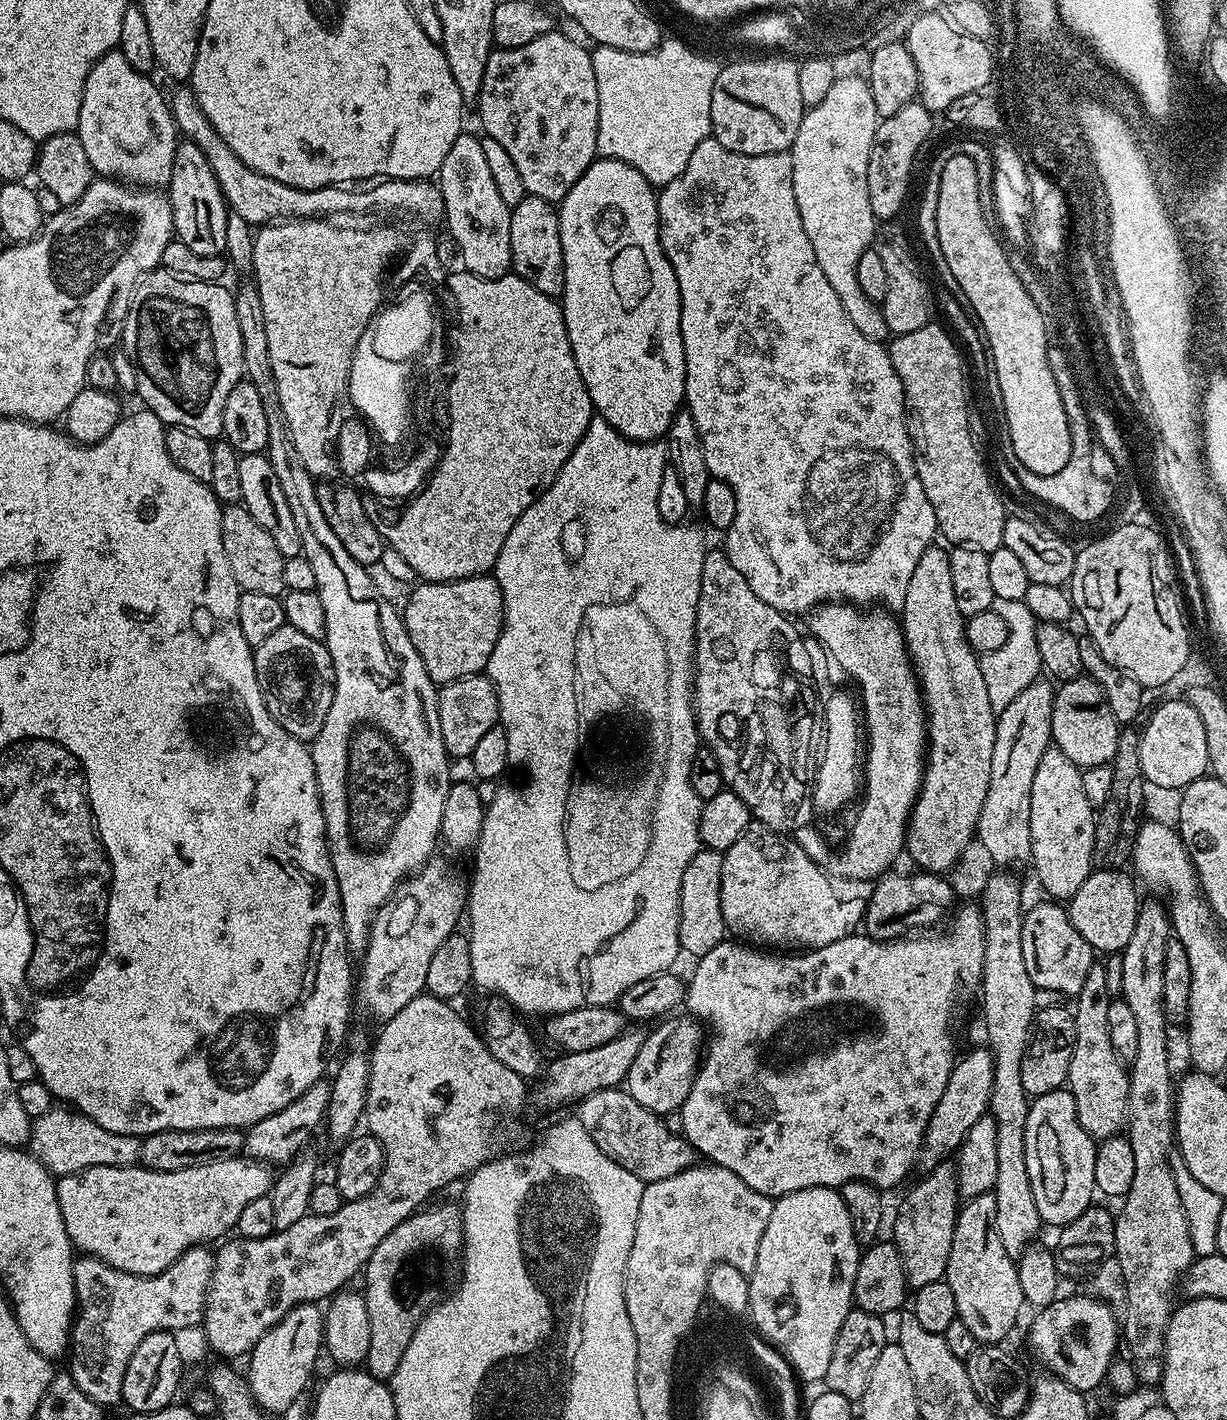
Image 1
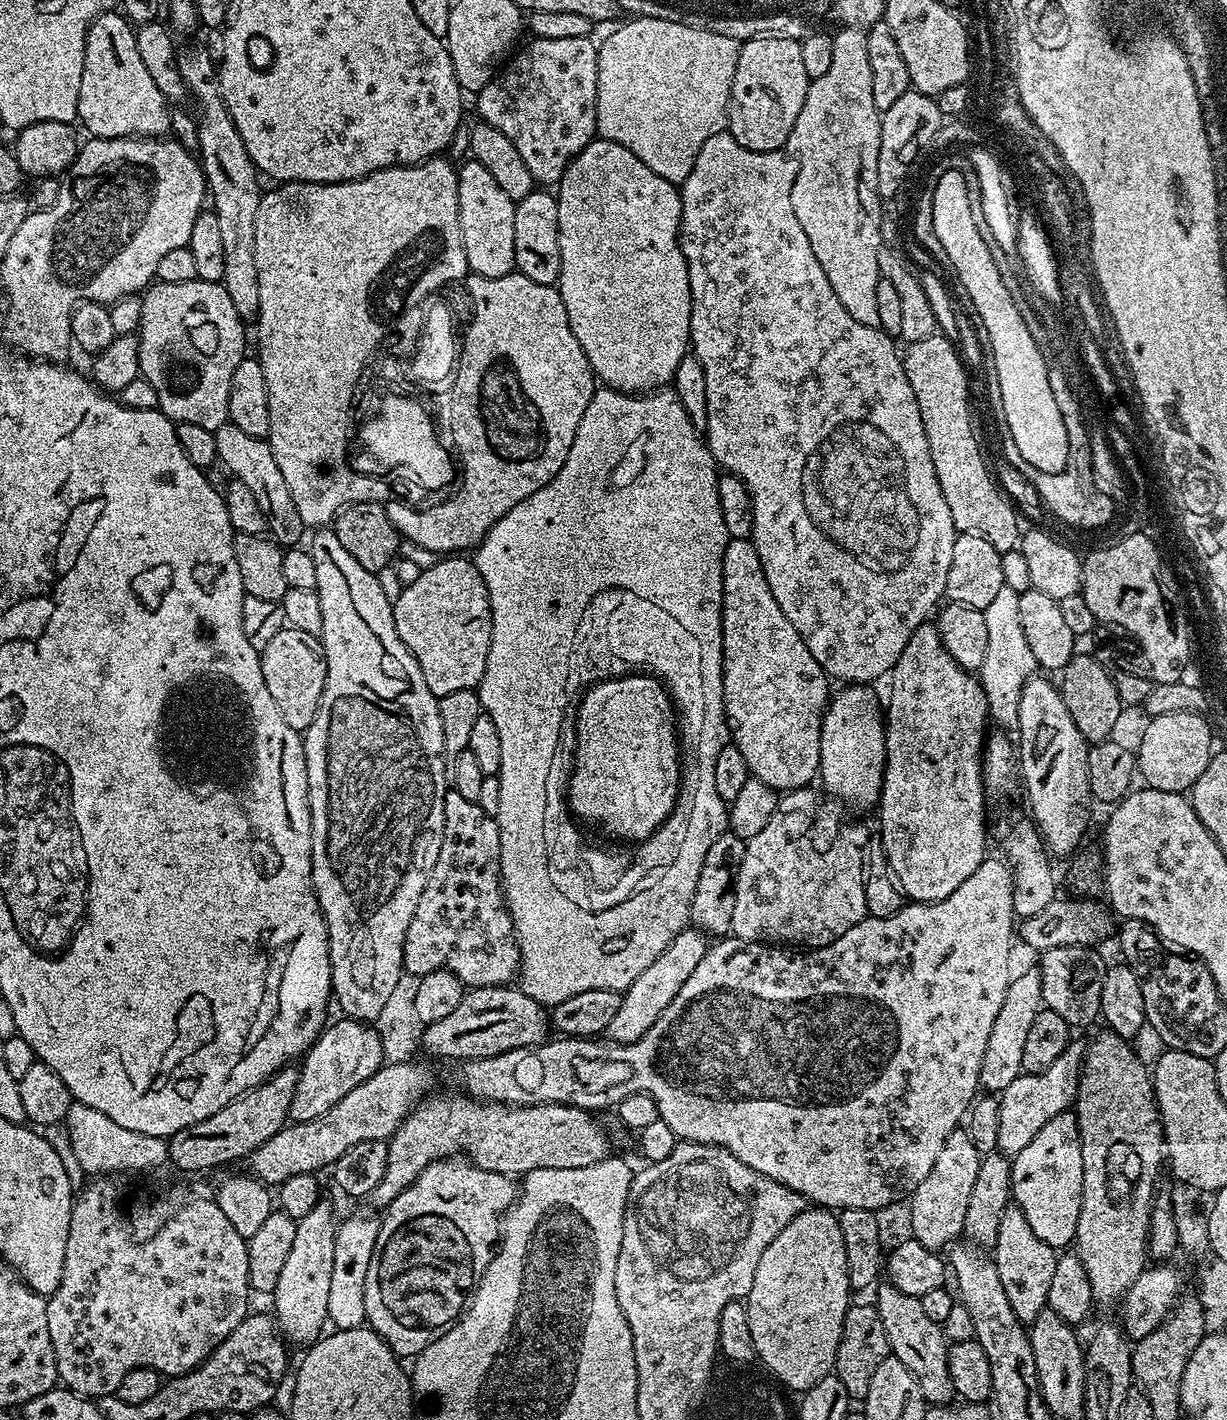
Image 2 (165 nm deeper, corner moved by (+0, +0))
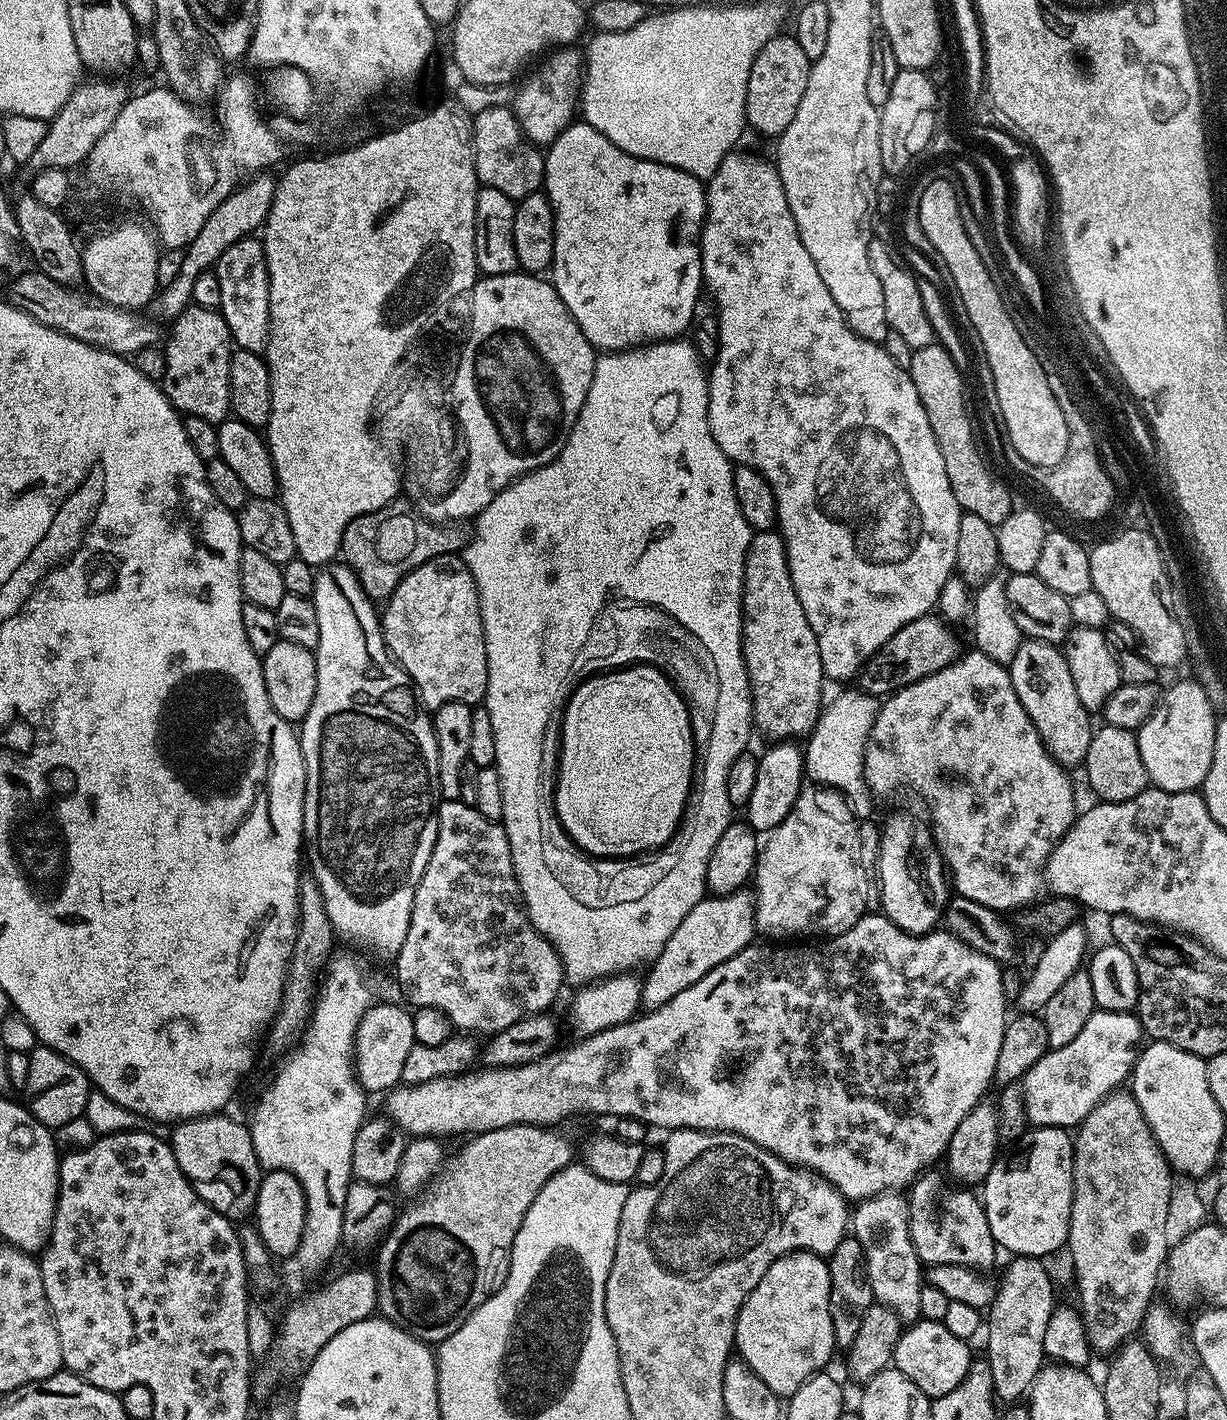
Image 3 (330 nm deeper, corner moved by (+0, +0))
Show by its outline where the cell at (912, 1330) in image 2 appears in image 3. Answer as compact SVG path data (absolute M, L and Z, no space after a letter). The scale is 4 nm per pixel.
M894 1191L859 1201L850 1216L850 1232L864 1251L873 1301L894 1310L901 1325L916 1323L921 1319L918 1305L922 1287L922 1265L910 1238L907 1199L899 1191Z

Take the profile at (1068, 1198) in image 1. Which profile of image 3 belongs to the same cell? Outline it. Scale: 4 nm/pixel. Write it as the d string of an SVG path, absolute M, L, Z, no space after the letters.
M1039 1126L1029 1127L1028 1131L1015 1141L1007 1149L1008 1152L1001 1155L992 1164L990 1174L984 1179L982 1185L982 1203L986 1210L986 1222L990 1222L990 1234L996 1239L997 1245L1004 1248L1012 1256L1035 1256L1037 1258L1048 1258L1051 1252L1056 1252L1068 1243L1068 1231L1070 1230L1070 1214L1072 1213L1072 1149L1074 1147L1073 1137L1067 1128L1041 1128Z

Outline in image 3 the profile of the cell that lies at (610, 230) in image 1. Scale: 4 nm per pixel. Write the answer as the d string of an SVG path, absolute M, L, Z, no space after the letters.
M573 122L566 130L562 130L562 134L558 134L553 144L547 145L542 191L554 214L554 258L550 269L550 283L558 290L562 302L566 302L566 310L570 310L574 322L578 322L582 334L586 334L593 348L604 354L622 352L629 348L658 344L662 340L675 340L691 329L692 317L696 315L696 301L702 296L700 232L704 228L704 211L708 198L701 180L674 166L659 164L657 160L643 160L626 154L626 150L614 146L614 142L610 142L606 134L594 130L594 126L587 122Z

